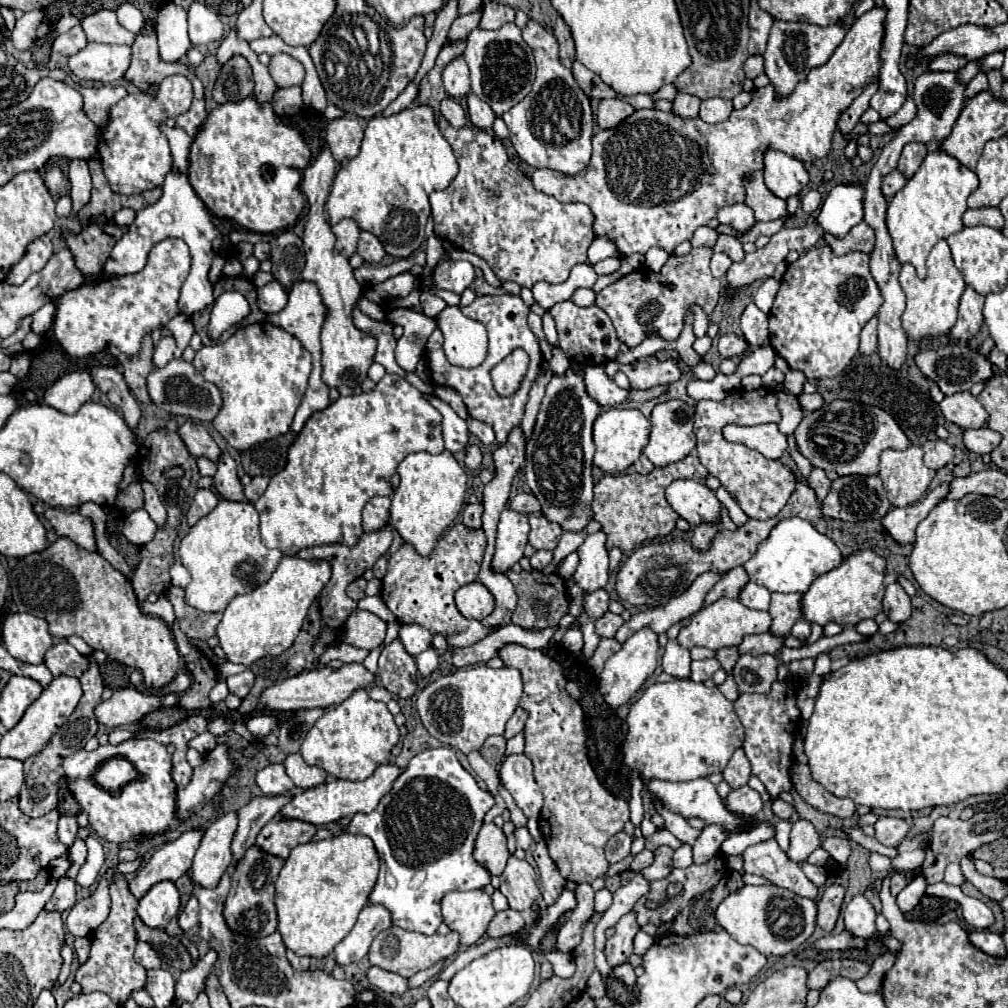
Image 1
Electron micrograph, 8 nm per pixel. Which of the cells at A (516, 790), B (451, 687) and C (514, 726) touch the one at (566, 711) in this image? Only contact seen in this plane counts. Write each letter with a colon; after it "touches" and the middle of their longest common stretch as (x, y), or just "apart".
A: touches (536, 782)
B: touches (521, 680)
C: touches (526, 718)

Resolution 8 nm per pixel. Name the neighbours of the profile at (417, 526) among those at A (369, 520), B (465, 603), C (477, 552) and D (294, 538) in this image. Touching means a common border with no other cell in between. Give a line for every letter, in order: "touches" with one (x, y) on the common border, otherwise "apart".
A: touches (389, 509)
B: apart
C: touches (433, 549)
D: touches (419, 451)

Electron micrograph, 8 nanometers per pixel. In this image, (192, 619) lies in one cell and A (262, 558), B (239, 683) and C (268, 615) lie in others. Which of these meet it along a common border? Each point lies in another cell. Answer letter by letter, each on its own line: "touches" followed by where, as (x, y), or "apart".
A: touches (195, 607)
B: apart
C: touches (217, 623)

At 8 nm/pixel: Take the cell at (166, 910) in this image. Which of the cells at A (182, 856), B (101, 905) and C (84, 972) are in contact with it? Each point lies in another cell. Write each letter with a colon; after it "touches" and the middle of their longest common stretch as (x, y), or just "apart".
A: touches (156, 883)
B: apart
C: touches (136, 908)

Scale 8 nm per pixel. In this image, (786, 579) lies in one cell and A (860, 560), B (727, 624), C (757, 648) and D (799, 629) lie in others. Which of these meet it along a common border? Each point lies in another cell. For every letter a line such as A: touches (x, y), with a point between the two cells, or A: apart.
A: touches (823, 574)
B: apart
C: apart
D: apart

